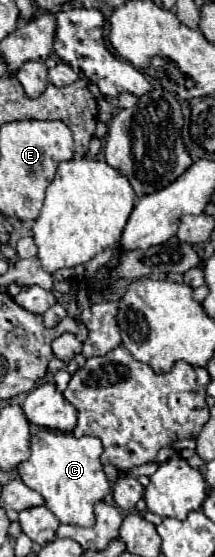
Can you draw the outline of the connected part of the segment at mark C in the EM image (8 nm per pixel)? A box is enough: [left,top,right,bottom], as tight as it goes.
[16,427,110,527]

